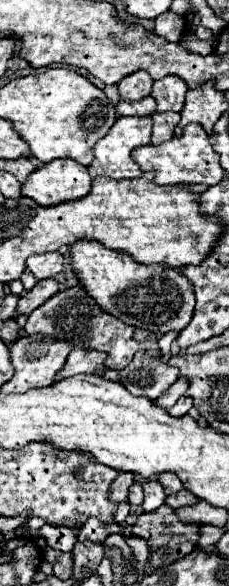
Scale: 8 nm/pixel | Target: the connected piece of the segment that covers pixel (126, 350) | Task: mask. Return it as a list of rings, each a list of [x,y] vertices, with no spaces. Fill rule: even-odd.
[[[80,285],[56,293],[54,297],[50,297],[46,303],[42,303],[38,309],[34,309],[28,315],[28,323],[24,325],[24,331],[28,335],[36,335],[36,333],[52,335],[54,339],[66,341],[72,347],[104,351],[108,353],[108,367],[118,369],[118,371],[124,369],[132,361],[134,353],[150,351],[150,349],[158,351],[158,337],[154,333],[126,325],[118,317],[112,317],[110,313],[102,311],[96,305],[96,301],[84,293],[86,291]]]

